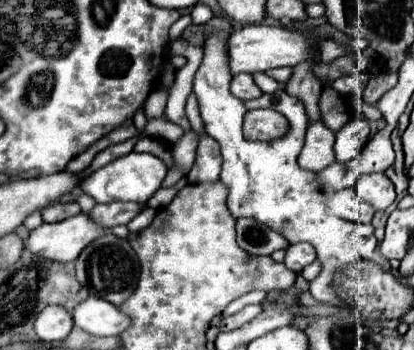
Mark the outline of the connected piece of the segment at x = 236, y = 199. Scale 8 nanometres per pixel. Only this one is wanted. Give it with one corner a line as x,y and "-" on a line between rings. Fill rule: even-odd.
212,33
206,39
204,59
194,77
194,93
200,105
204,129
212,139
218,141
222,151
224,161
220,181
224,181
224,185
230,189
228,209
236,219
250,217
272,227
274,231
280,231
280,235
284,235
290,243
310,243
316,249
318,261
322,263
320,275
310,283
310,293
316,301
334,303
336,293
330,283
338,267
350,265
362,257
372,259
384,270
390,271
388,261
379,251
378,241
374,237
374,227
332,217
326,207
326,189
322,189
320,175
300,169
296,159
302,151
304,131
308,127
308,115
300,99
288,95
286,91
278,91
272,95
264,95
264,99
240,101
230,93
232,75
224,71
224,39
228,39
228,33
-
250,109
274,109
286,115
290,131
276,141
246,141
242,137
242,119
-
282,229
290,229
290,235
286,235
286,231
282,233

